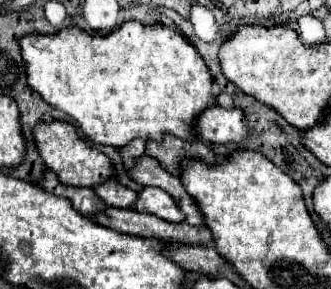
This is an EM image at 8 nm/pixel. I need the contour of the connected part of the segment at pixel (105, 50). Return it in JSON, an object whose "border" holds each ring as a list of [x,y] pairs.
{"border":[[[133,20],[105,38],[89,36],[77,26],[71,26],[53,36],[25,36],[21,40],[21,50],[29,86],[51,106],[69,114],[89,140],[103,146],[123,148],[135,138],[163,142],[165,134],[175,134],[183,140],[199,140],[195,128],[199,114],[217,106],[217,98],[211,92],[213,78],[203,58],[177,30],[167,26],[141,26]]]}

